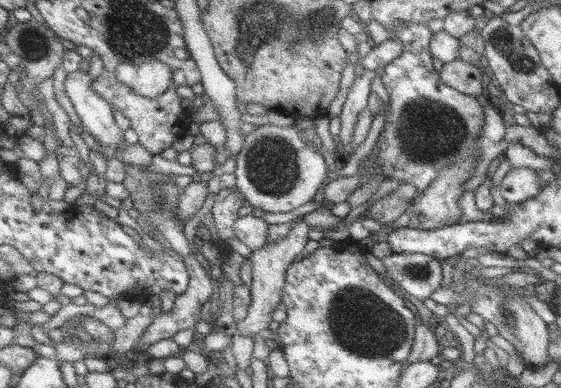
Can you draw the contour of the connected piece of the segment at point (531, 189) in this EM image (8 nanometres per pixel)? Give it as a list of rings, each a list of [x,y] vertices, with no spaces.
[[[511,168],[500,184],[500,194],[506,203],[514,206],[532,200],[545,185],[537,175],[536,170],[531,168]]]

